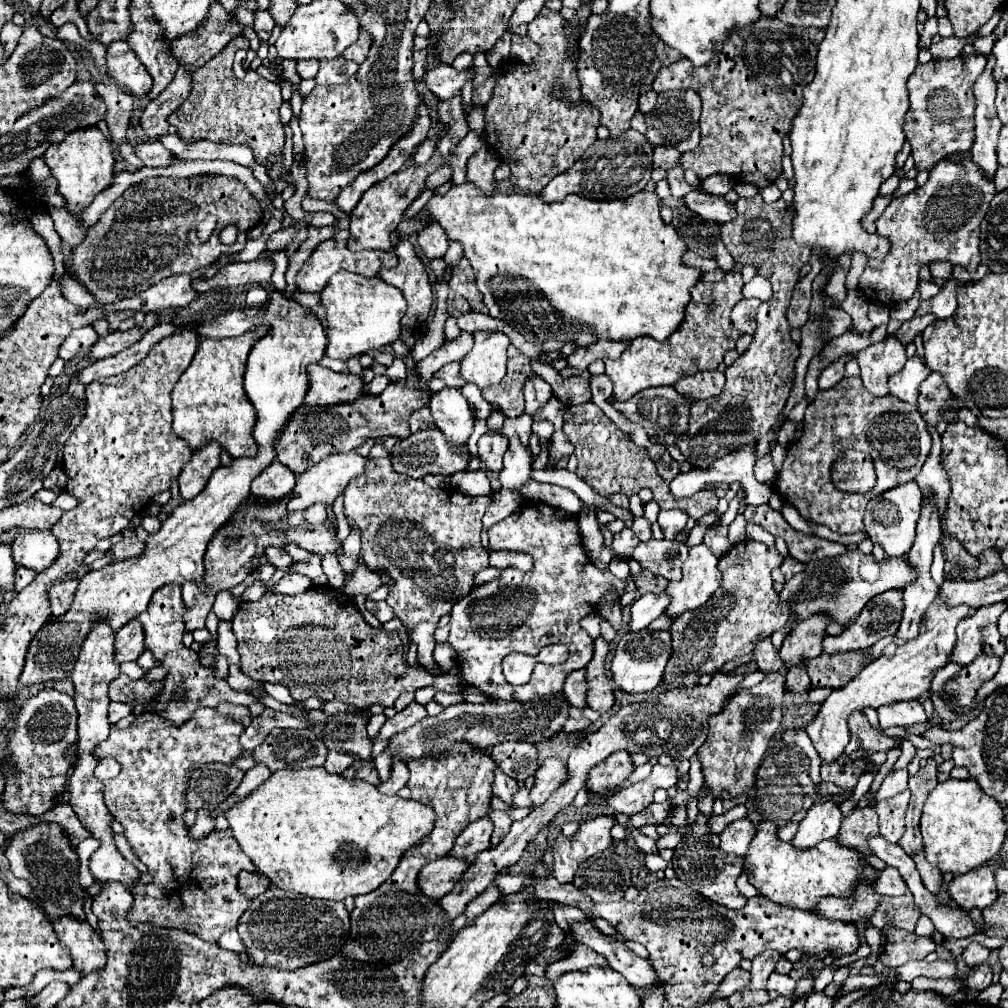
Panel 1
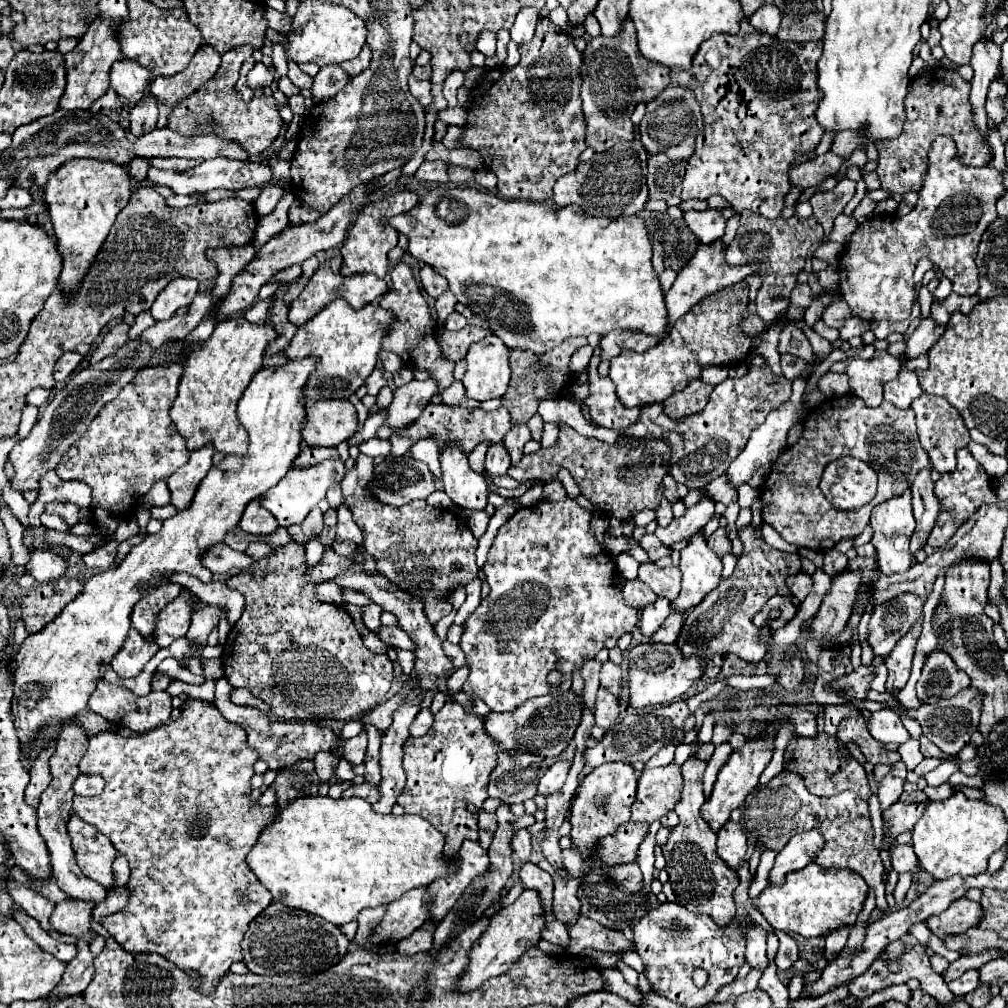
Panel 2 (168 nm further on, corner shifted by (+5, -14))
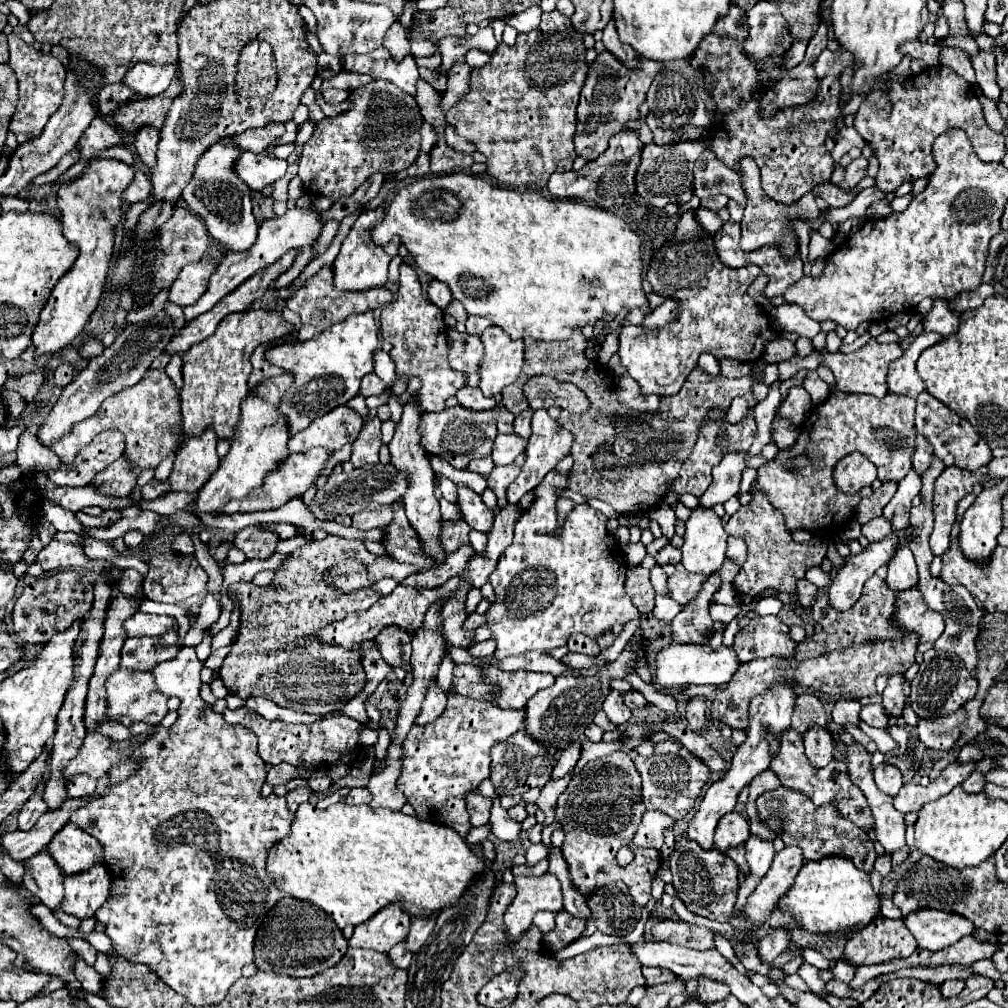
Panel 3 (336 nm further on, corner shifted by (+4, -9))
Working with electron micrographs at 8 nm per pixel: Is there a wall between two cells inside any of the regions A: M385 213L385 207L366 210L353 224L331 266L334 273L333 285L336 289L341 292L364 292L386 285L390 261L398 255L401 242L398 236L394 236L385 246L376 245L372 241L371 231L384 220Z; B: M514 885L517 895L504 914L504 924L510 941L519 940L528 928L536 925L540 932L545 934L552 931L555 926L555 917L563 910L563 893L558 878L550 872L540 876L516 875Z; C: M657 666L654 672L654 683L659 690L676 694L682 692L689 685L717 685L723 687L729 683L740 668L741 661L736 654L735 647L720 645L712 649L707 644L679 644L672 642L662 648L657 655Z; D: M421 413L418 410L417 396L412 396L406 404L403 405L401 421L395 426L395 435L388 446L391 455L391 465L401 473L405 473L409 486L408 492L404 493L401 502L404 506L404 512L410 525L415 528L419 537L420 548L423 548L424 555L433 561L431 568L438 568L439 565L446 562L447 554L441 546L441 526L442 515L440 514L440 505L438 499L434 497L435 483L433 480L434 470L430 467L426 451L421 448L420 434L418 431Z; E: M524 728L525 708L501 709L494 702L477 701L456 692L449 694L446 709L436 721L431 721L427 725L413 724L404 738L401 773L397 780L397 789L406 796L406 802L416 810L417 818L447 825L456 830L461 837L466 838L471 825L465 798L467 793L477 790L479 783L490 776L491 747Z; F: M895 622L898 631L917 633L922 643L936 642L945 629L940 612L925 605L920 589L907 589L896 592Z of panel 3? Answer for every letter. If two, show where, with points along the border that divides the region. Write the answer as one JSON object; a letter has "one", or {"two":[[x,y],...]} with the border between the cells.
{"A":"one","B":{"two":[[555,914],[552,911],[539,910],[532,917],[533,924]]},"C":"one","D":"one","E":"one","F":"one"}

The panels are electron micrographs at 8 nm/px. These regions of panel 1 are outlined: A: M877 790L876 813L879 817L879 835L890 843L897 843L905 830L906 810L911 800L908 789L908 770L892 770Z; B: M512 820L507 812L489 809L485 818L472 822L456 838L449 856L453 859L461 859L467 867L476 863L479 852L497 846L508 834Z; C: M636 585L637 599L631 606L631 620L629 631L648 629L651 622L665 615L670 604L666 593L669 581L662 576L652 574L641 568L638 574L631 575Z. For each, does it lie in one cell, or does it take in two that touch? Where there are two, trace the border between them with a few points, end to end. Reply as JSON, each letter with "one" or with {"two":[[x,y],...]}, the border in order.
{"A":{"two":[[907,789],[892,796],[877,801]]},"B":{"two":[[487,815],[492,825],[490,835],[491,846]]},"C":{"two":[[665,591],[648,591],[638,596]]}}

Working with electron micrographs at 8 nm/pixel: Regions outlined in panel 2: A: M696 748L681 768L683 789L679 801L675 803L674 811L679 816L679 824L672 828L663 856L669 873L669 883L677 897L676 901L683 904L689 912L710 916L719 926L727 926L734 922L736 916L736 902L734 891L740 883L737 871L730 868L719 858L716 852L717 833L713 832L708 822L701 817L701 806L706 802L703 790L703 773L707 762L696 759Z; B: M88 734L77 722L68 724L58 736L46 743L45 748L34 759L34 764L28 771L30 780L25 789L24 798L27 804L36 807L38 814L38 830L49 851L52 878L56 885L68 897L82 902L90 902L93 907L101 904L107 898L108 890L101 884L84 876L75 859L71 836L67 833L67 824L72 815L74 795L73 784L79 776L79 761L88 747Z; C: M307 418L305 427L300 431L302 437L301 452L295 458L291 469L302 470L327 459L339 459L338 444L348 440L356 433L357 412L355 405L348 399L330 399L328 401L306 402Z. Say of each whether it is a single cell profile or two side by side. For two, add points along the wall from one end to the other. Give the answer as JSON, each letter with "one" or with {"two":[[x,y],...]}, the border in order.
{"A":"one","B":{"two":[[58,739],[48,762],[50,781],[35,806]]},"C":{"two":[[302,445],[319,445],[335,447]]}}

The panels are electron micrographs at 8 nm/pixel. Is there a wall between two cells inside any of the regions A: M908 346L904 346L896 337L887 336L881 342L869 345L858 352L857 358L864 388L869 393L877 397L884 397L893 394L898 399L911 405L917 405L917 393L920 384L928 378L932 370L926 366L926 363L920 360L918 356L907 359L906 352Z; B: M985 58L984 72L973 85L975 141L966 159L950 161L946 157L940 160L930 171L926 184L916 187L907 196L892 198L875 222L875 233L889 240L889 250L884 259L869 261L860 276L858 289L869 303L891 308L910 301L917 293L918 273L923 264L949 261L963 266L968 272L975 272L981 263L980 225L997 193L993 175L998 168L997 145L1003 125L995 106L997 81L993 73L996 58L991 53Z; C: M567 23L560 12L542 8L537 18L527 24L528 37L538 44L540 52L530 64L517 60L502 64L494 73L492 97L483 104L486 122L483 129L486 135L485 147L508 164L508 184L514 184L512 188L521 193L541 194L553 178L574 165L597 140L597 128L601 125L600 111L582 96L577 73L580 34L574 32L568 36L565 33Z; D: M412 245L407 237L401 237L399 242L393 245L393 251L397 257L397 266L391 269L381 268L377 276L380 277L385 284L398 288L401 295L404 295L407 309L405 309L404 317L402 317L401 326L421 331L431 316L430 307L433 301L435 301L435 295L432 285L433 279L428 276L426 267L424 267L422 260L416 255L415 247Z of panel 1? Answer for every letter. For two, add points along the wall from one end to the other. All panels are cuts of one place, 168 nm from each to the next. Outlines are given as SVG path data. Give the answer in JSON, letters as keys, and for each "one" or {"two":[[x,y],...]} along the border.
{"A":{"two":[[907,359],[901,368],[888,379],[889,392]]},"B":{"two":[[968,156],[980,168],[992,177]]},"C":"one","D":"one"}

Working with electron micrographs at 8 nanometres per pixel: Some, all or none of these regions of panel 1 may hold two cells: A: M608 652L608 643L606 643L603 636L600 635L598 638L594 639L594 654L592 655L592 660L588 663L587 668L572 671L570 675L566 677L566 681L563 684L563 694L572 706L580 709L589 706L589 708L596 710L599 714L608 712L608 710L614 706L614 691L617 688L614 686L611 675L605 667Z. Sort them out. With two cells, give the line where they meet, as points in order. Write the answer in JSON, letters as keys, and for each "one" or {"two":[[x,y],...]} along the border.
{"A":{"two":[[587,668],[585,681],[587,687],[586,702],[588,705]]}}

